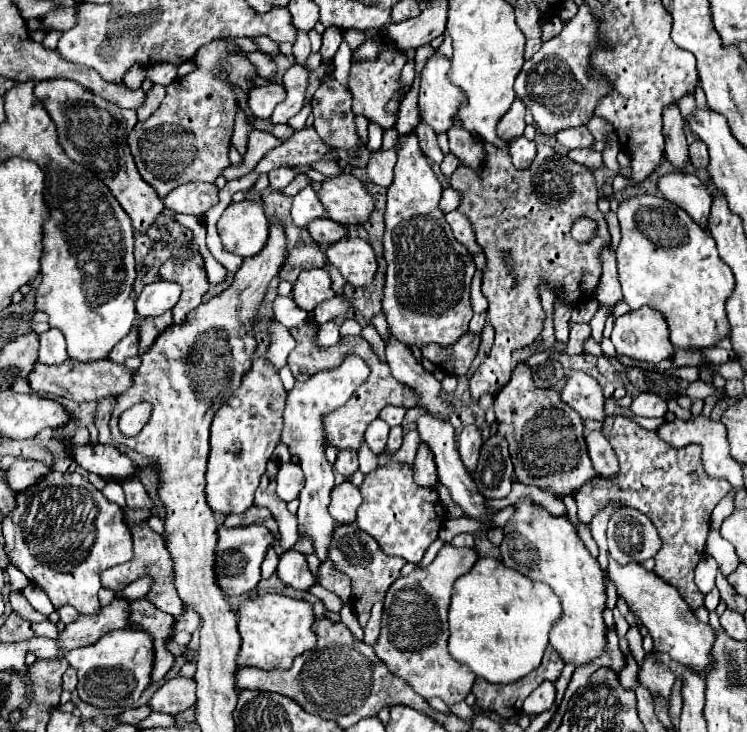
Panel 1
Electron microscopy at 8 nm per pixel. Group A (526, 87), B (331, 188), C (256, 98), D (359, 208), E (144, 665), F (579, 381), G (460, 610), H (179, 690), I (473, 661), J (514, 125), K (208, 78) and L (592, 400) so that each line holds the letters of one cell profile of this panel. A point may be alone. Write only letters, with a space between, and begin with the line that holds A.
A
B D
C
E
F L
G I
H
J
K

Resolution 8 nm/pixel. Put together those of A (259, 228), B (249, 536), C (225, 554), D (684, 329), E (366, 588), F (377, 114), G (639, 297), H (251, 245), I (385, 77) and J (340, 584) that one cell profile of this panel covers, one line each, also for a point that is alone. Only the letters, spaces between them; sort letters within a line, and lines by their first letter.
A H
B C
D G
E
F I
J

